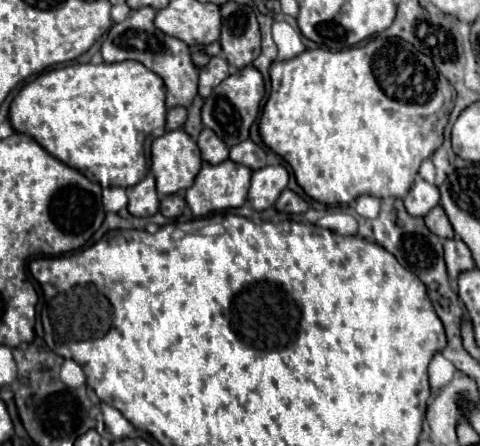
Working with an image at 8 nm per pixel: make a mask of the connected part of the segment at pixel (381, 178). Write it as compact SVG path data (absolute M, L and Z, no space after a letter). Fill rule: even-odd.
M376 37L342 51L306 49L294 59L274 61L270 81L270 97L260 117L260 137L290 163L298 185L326 205L352 203L360 195L404 199L420 163L442 145L454 99L452 83L434 67L432 59L398 37Z

